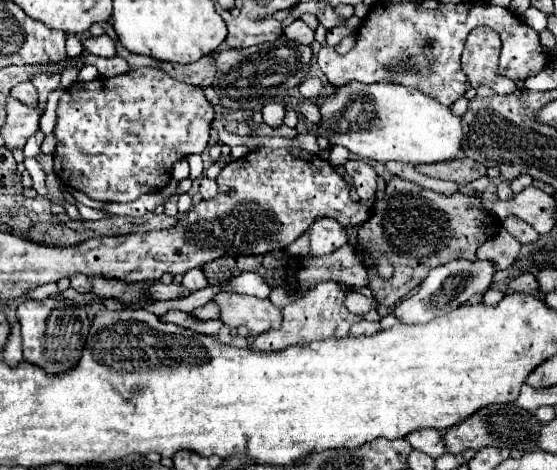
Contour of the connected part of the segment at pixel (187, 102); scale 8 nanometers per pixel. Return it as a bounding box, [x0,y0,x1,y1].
[54,66,214,200]

